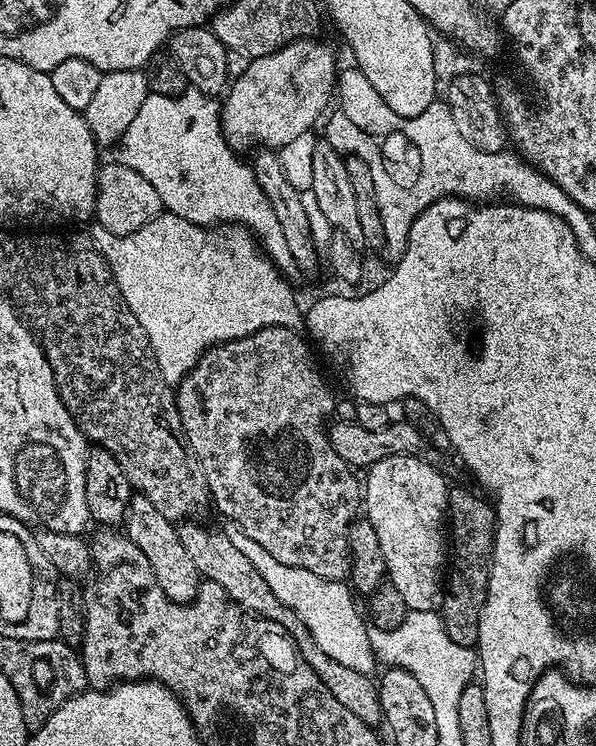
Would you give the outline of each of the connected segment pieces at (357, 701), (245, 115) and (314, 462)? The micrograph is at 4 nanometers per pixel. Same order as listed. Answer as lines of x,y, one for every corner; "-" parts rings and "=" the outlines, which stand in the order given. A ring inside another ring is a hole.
204,522
181,523
178,531
182,538
182,547
190,553
190,558
194,561
194,566
198,566
201,577
218,582
218,586
222,586
222,590
226,590
226,594
230,594
232,601
239,604
245,613
273,620
280,625
292,637
300,657
311,666
314,674
318,674
318,678
322,678
326,690
330,690
330,694
334,694
334,698
338,698
338,702
342,702
342,706
346,706
346,710
350,710
354,718
362,718
362,722
370,726
379,725
384,715
380,709
377,681
371,675
350,670
348,666
334,662
328,654
322,654
310,630
306,630
304,623
282,602
278,602
278,598
274,598
274,592
270,590
270,586
266,586
262,574
258,574
254,562
250,562
250,558
246,558
246,554
242,554
242,550
234,546
234,542
230,542
227,531
215,532
214,529
200,523
=
320,38
295,40
282,46
274,54
249,59
241,75
231,81
220,106
220,121
224,126
226,142
238,154
244,154
247,148
255,149
257,146
268,150
282,149
286,142
302,138
302,134
312,132
315,124
317,123
317,127
321,123
322,117
330,108
328,99
331,96
333,99
337,88
336,52
330,45
323,44
=
291,327
263,328
254,334
244,336
241,340
228,340
224,344
217,344
215,348
209,348
200,355
200,360
175,389
176,405
178,414
182,418
184,439
206,474
208,494
214,508
217,508
222,515
229,516
227,519
231,523
240,527
250,538
254,538
254,542
258,542
258,546
262,546
262,550
269,552
273,558
278,558
278,562
286,566
294,566
298,570
310,570
310,574
318,574
318,578
347,581
352,574
348,531
362,508
362,484
359,479
356,481
357,473
352,465
338,458
334,450
328,427
330,417
336,410
338,396
337,393
332,393
331,386
324,381
324,376
320,373
311,350
308,349
309,341
301,336

